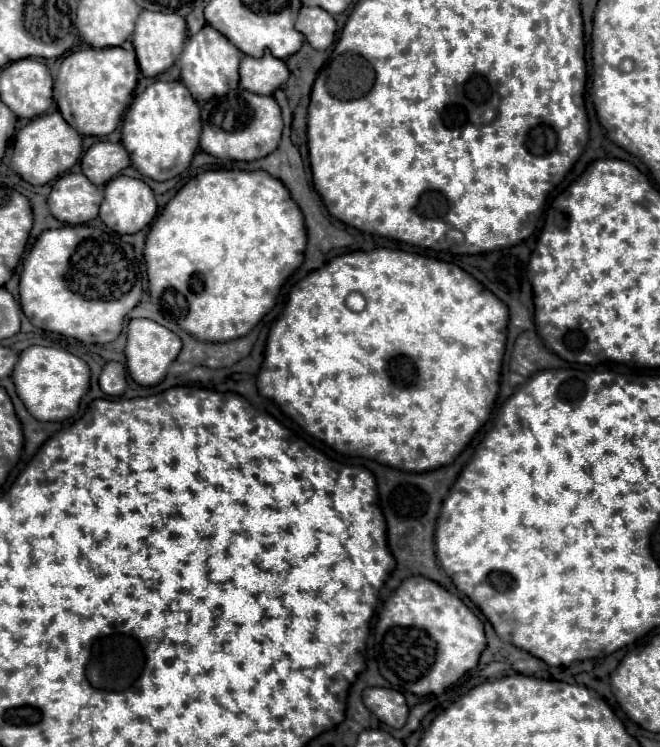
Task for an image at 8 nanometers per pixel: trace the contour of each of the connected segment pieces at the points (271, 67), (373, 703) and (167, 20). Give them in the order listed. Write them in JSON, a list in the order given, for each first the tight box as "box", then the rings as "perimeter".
[{"box":[240,51,288,95],"perimeter":[[[266,51],[260,59],[244,57],[240,61],[240,87],[258,95],[272,95],[286,79],[288,67],[282,59],[276,59]]]},{"box":[362,687,408,729],"perimeter":[[[368,687],[362,693],[364,705],[386,725],[400,729],[408,719],[408,705],[400,691],[384,687]]]},{"box":[132,11,186,77],"perimeter":[[[142,11],[136,21],[136,31],[132,35],[132,43],[140,65],[140,71],[144,77],[156,77],[164,71],[168,71],[176,57],[182,53],[186,41],[186,21],[180,15],[168,15],[168,13],[154,13],[154,11]]]}]

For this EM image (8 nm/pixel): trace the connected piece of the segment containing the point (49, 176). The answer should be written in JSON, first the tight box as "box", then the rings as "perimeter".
{"box":[12,111,82,185],"perimeter":[[[58,111],[40,115],[32,119],[26,127],[22,127],[14,141],[14,155],[12,155],[12,169],[30,185],[46,185],[48,181],[60,177],[68,171],[82,153],[82,137],[74,131]]]}

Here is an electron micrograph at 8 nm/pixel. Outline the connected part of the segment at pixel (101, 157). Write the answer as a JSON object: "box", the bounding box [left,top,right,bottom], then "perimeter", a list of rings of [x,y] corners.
{"box":[82,141,130,185],"perimeter":[[[98,141],[82,157],[82,173],[94,185],[106,185],[128,165],[130,165],[130,157],[124,145],[112,141]]]}

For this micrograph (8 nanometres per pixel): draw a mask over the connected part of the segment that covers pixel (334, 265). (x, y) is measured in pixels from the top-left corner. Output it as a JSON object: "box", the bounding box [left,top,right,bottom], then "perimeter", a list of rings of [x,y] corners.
{"box":[258,249,508,473],"perimeter":[[[394,249],[354,251],[354,253],[338,255],[326,267],[312,271],[294,287],[296,289],[292,289],[282,317],[268,333],[266,357],[264,357],[266,365],[262,363],[262,369],[258,375],[260,393],[276,401],[280,409],[296,425],[306,429],[312,437],[322,439],[338,453],[344,453],[344,455],[354,453],[366,459],[374,459],[382,465],[390,465],[390,467],[396,467],[402,471],[414,471],[414,473],[432,471],[436,469],[436,465],[450,465],[462,453],[462,449],[468,445],[474,433],[488,421],[490,409],[498,395],[498,381],[500,381],[500,369],[502,369],[502,357],[504,357],[504,345],[506,345],[504,329],[508,325],[508,307],[492,291],[488,291],[480,281],[476,281],[470,273],[466,273],[458,265],[424,257],[418,253],[406,253],[406,251],[394,251]]]}

